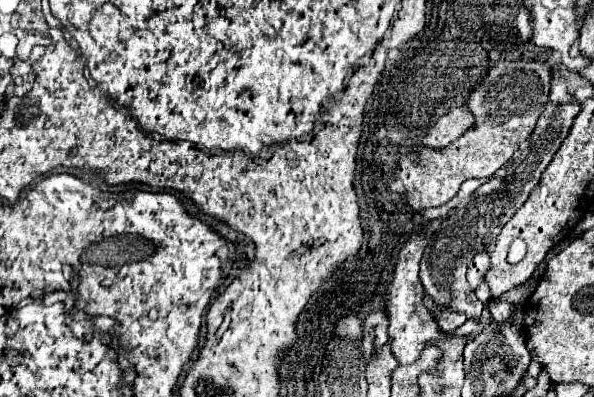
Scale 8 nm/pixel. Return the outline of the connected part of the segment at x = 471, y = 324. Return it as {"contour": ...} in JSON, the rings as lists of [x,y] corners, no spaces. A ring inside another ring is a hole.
{"contour":[[[485,308],[485,310],[483,310],[483,316],[481,316],[481,320],[475,321],[475,320],[468,319],[461,326],[461,328],[457,328],[457,330],[453,330],[453,332],[451,332],[449,335],[451,337],[456,337],[462,335],[473,336],[473,334],[479,334],[479,332],[481,332],[481,328],[483,328],[483,326],[485,326],[487,322],[489,322],[489,310]]]}

